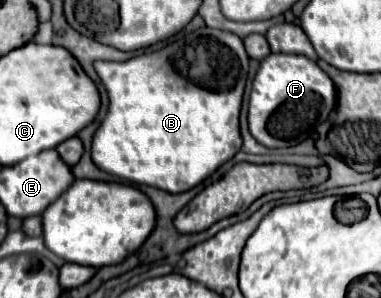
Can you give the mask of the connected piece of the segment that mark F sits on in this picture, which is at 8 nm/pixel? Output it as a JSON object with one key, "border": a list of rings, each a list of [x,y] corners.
{"border":[[[269,54],[267,58],[261,60],[255,80],[253,80],[253,88],[249,96],[249,114],[247,114],[249,132],[259,144],[267,148],[295,146],[303,142],[305,138],[309,138],[309,134],[313,132],[317,124],[327,120],[329,112],[335,106],[335,96],[337,94],[335,94],[335,86],[331,78],[317,66],[317,62],[299,54]]]}

